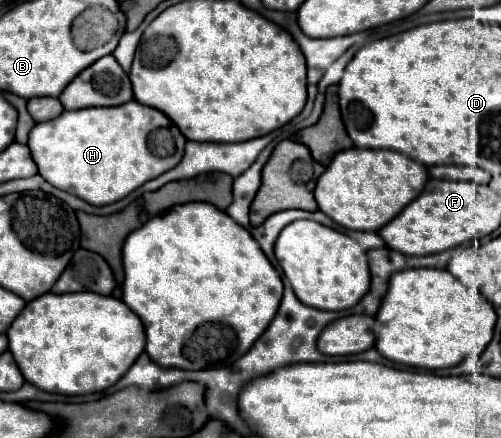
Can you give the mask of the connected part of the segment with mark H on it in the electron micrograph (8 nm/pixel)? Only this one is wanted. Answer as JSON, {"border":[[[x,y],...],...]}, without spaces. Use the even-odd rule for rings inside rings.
{"border":[[[129,101],[121,107],[91,107],[81,111],[63,111],[57,119],[37,123],[29,133],[29,149],[33,155],[33,161],[37,163],[39,175],[45,177],[53,187],[69,191],[81,199],[85,199],[91,205],[109,205],[115,201],[121,201],[131,191],[141,187],[145,181],[151,181],[159,177],[161,173],[173,169],[181,157],[183,157],[183,145],[185,137],[175,129],[175,125],[157,109],[145,107],[137,101]],[[161,127],[167,127],[173,133],[175,139],[175,151],[167,157],[157,157],[149,149],[149,135]]]}

